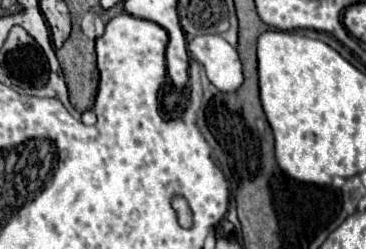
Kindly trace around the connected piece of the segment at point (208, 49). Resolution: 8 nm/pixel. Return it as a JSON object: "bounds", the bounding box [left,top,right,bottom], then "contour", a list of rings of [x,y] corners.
{"bounds":[189,35,243,91],"contour":[[[201,35],[189,41],[191,57],[197,59],[219,91],[237,91],[243,83],[241,61],[235,47],[231,47],[221,35]]]}

